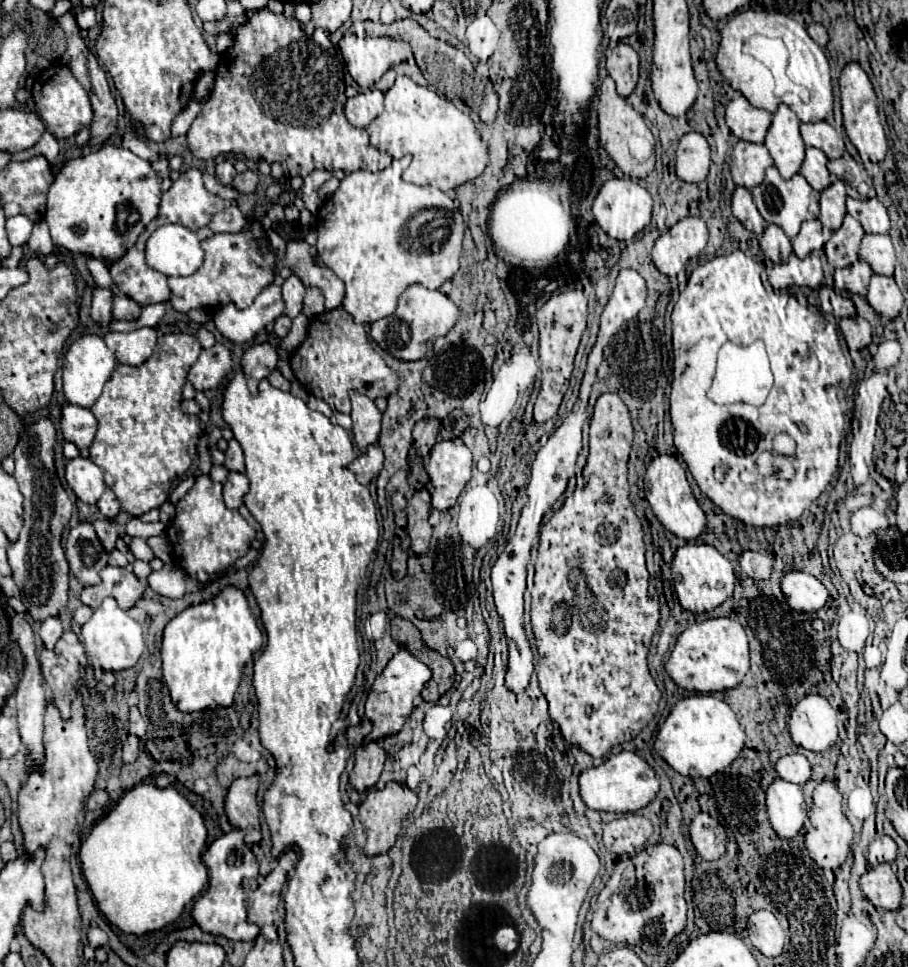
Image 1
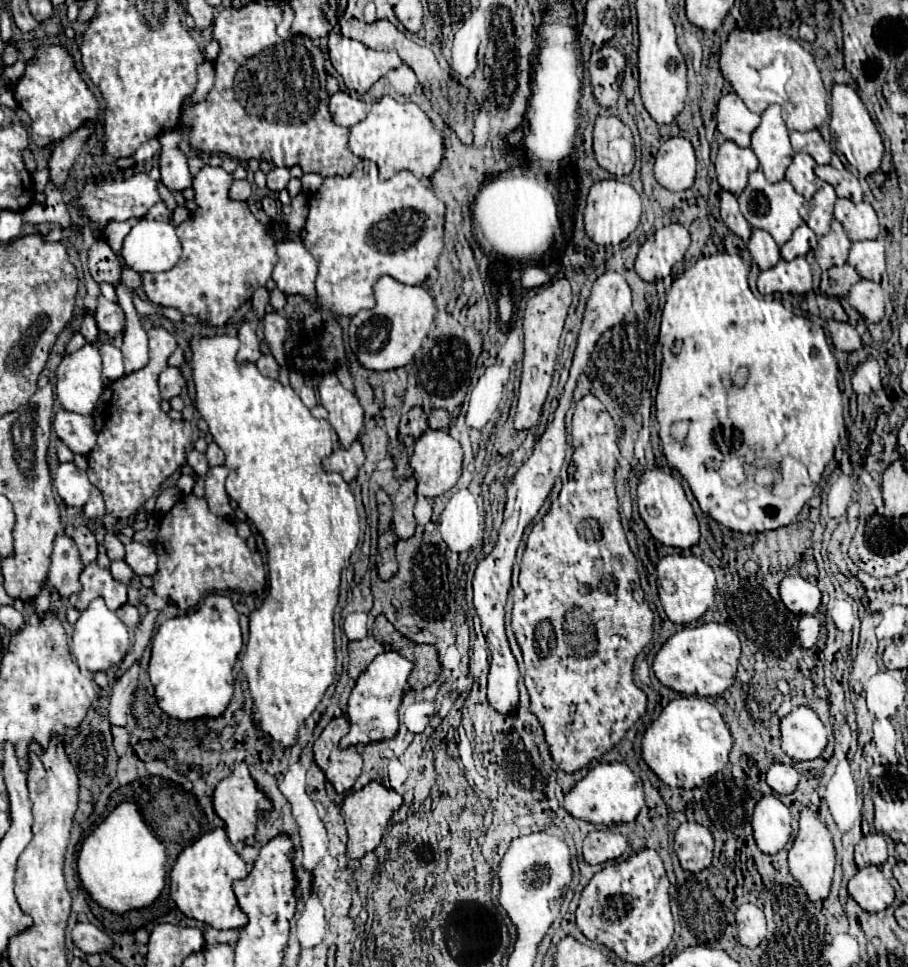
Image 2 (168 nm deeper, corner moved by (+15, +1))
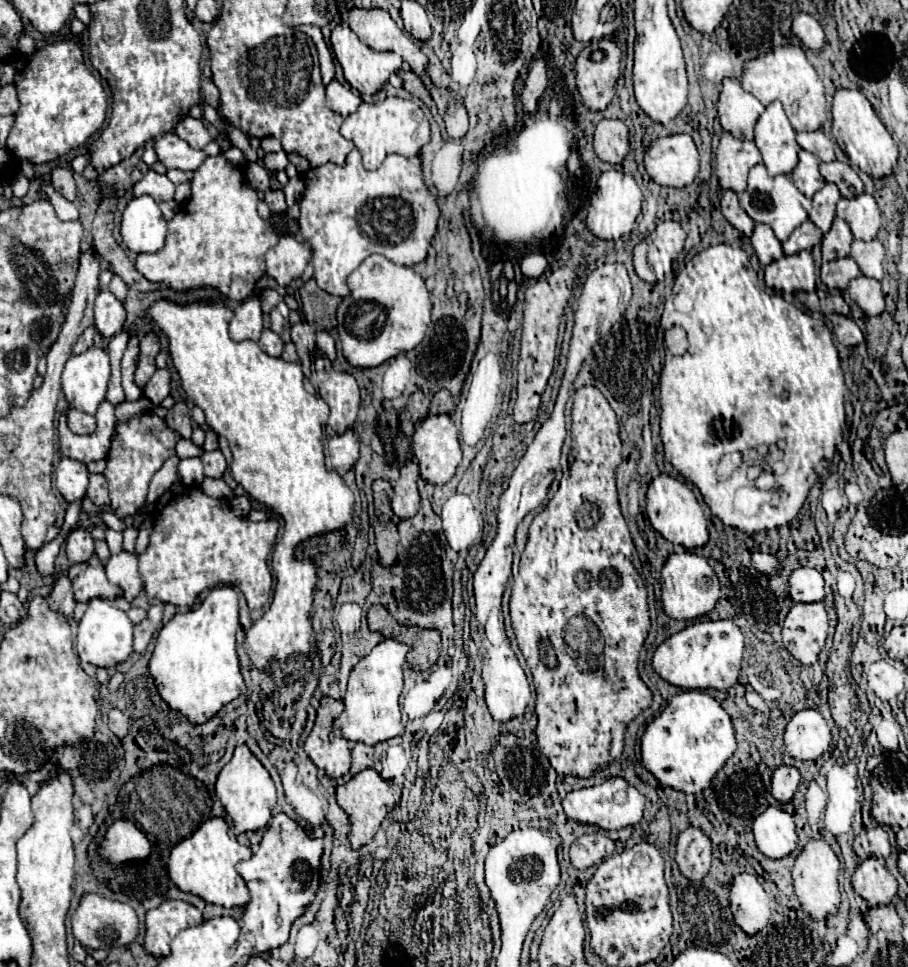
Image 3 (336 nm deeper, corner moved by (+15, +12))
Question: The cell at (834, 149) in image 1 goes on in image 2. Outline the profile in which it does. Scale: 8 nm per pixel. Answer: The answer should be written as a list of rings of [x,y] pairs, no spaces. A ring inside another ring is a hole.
[[[816,129],[814,131],[806,131],[806,133],[792,131],[790,133],[790,141],[792,141],[794,151],[808,153],[810,157],[814,157],[814,161],[818,165],[828,165],[830,163],[832,149],[830,149],[830,145],[822,139],[822,135]]]

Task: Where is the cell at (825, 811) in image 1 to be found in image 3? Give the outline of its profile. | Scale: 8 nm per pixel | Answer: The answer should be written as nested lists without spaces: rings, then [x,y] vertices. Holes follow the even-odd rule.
[[[810,838],[804,846],[804,850],[796,856],[792,866],[792,878],[794,878],[794,890],[802,904],[802,908],[816,920],[826,918],[828,914],[838,910],[840,904],[840,892],[838,892],[838,870],[840,862],[830,844],[820,838]]]

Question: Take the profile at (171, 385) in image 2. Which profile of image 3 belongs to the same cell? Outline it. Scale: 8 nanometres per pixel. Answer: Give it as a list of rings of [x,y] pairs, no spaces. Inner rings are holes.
[[[168,368],[156,370],[154,376],[150,378],[150,382],[144,388],[144,396],[148,400],[152,400],[154,404],[160,404],[168,396],[168,392],[170,392],[170,372],[168,372]]]

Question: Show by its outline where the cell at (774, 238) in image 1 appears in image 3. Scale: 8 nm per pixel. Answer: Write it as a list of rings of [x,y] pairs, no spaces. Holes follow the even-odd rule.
[[[756,224],[750,242],[752,242],[762,266],[766,266],[774,260],[780,260],[784,256],[782,244],[780,244],[780,240],[776,240],[776,236],[768,224]]]

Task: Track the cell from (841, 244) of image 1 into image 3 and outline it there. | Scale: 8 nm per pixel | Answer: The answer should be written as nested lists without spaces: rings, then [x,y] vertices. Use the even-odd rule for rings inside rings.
[[[834,218],[832,228],[822,238],[822,260],[830,262],[836,258],[844,258],[850,254],[852,232],[842,218]]]

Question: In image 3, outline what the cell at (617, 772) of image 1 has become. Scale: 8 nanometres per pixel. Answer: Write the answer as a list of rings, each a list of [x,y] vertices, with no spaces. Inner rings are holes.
[[[612,776],[598,786],[586,786],[566,794],[566,798],[562,800],[562,806],[566,816],[572,820],[598,824],[604,830],[620,830],[624,826],[634,826],[640,822],[642,810],[644,810],[644,796],[634,786],[630,786],[622,776]]]

